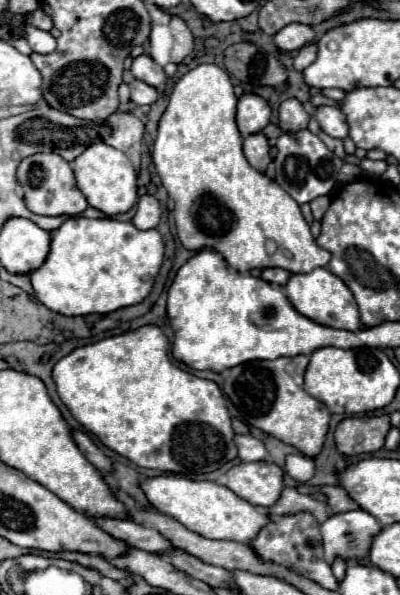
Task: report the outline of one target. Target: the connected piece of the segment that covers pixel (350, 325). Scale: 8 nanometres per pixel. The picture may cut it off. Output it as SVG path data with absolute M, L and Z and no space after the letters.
M315 268L313 272L307 272L307 274L291 274L283 290L291 300L291 304L295 306L295 310L317 324L343 328L343 330L359 330L361 326L359 308L351 290L343 284L343 280L339 280L327 268Z

